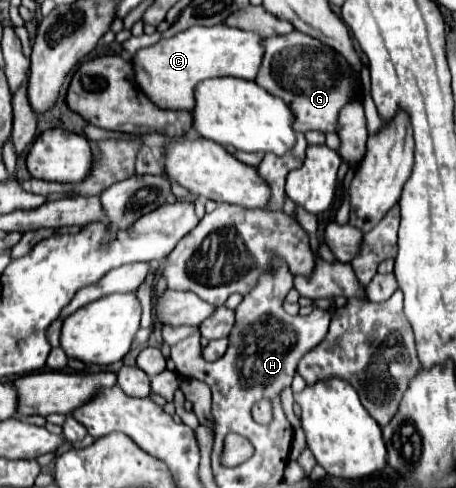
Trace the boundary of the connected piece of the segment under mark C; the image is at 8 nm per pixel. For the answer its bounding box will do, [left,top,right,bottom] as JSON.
[132,25,262,109]

